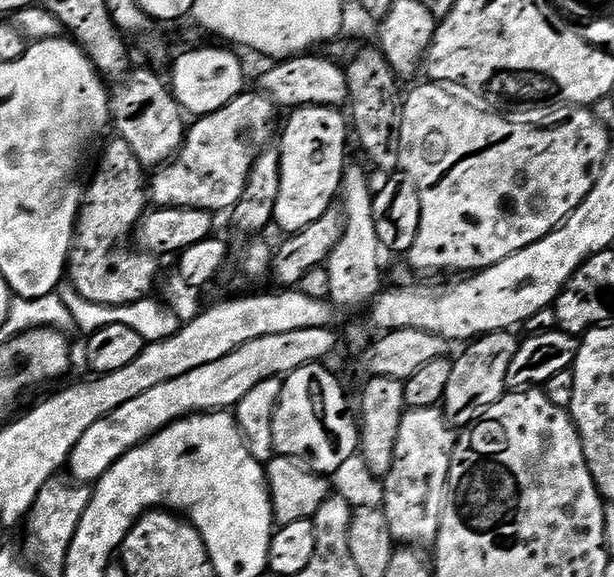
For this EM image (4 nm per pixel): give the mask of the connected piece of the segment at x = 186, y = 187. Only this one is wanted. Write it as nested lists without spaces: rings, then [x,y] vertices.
[[[244,91],[238,93],[221,111],[213,111],[209,115],[198,118],[188,128],[187,136],[179,152],[158,170],[156,177],[149,181],[149,197],[160,209],[203,209],[206,213],[220,215],[234,210],[235,204],[245,195],[245,183],[249,183],[249,171],[253,171],[253,163],[272,144],[271,136],[276,136],[275,113],[277,106],[264,93]]]

